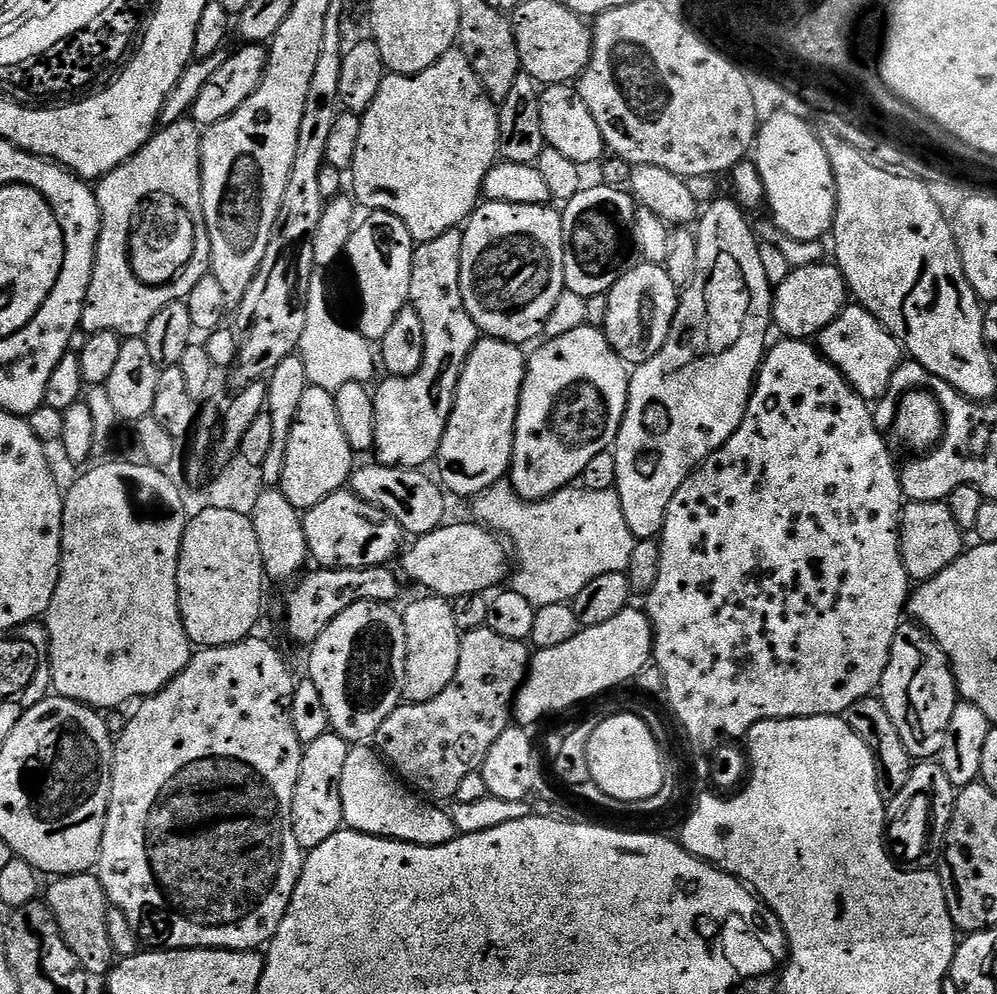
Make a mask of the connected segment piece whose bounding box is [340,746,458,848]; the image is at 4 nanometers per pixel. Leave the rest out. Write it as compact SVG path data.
M349 747L340 789L345 829L431 848L455 840L458 835L451 811L443 812L439 803L413 791L389 767L375 747Z

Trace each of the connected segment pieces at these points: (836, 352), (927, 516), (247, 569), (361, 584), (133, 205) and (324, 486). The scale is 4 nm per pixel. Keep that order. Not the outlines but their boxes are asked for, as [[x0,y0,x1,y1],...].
[[818,302,902,402],[900,502,966,582],[178,506,264,648],[284,564,402,646],[80,118,204,338],[278,388,358,514]]

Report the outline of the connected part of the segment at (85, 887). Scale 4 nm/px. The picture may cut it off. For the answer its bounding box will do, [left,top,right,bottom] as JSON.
[46,872,114,977]

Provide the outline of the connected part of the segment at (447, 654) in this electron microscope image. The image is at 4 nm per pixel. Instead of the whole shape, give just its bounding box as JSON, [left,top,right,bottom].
[403,594,461,704]

